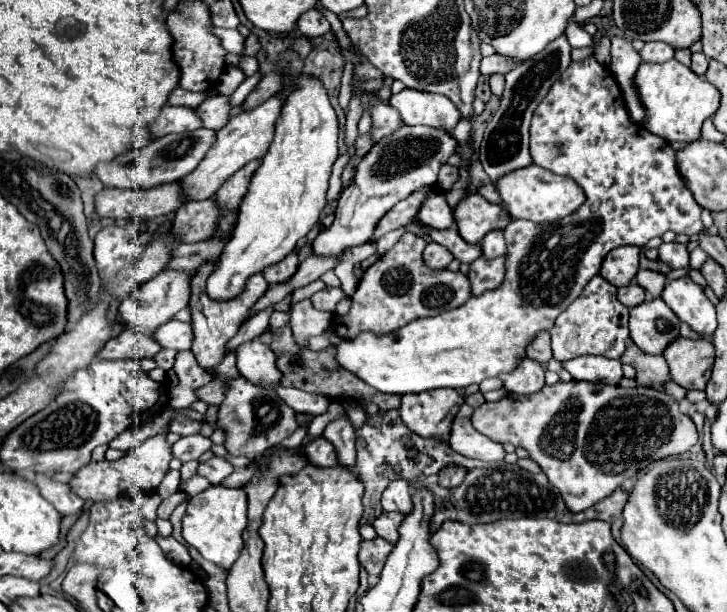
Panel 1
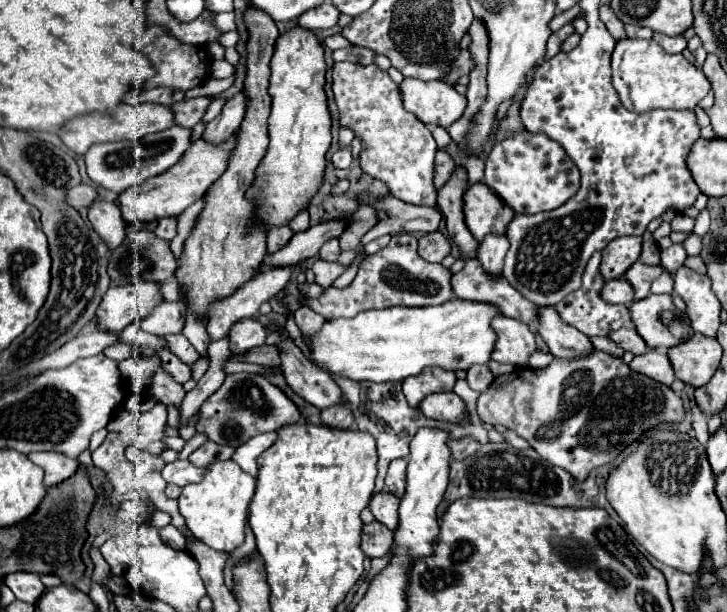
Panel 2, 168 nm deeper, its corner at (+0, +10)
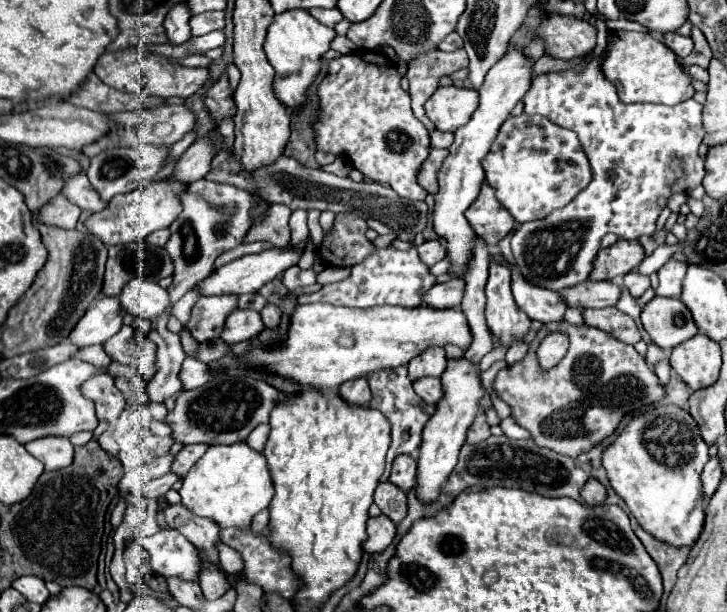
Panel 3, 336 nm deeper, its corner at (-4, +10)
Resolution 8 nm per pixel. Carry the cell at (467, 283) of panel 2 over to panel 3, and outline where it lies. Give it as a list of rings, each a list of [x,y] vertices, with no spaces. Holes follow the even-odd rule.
[[[455,278],[455,280],[449,280],[449,282],[439,282],[427,292],[425,302],[431,308],[449,308],[449,306],[455,308],[455,306],[461,306],[463,288],[465,288],[465,282],[461,278]]]

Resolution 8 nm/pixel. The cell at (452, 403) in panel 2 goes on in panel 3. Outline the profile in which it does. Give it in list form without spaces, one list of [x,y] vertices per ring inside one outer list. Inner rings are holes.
[[[421,378],[413,384],[413,388],[425,404],[437,404],[443,398],[443,386],[439,378]]]

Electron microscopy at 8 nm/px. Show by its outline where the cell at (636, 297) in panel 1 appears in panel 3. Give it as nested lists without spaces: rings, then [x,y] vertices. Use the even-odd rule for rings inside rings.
[[[587,280],[579,286],[561,292],[561,298],[573,308],[609,308],[621,298],[621,290],[615,282],[593,282]]]

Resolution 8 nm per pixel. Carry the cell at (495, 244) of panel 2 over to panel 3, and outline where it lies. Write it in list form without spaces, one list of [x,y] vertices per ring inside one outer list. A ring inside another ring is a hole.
[[[491,260],[485,294],[487,326],[501,346],[511,348],[515,340],[525,338],[531,328],[531,320],[521,312],[521,308],[515,308],[515,300],[511,296],[511,270],[505,264],[495,264],[495,260]]]

